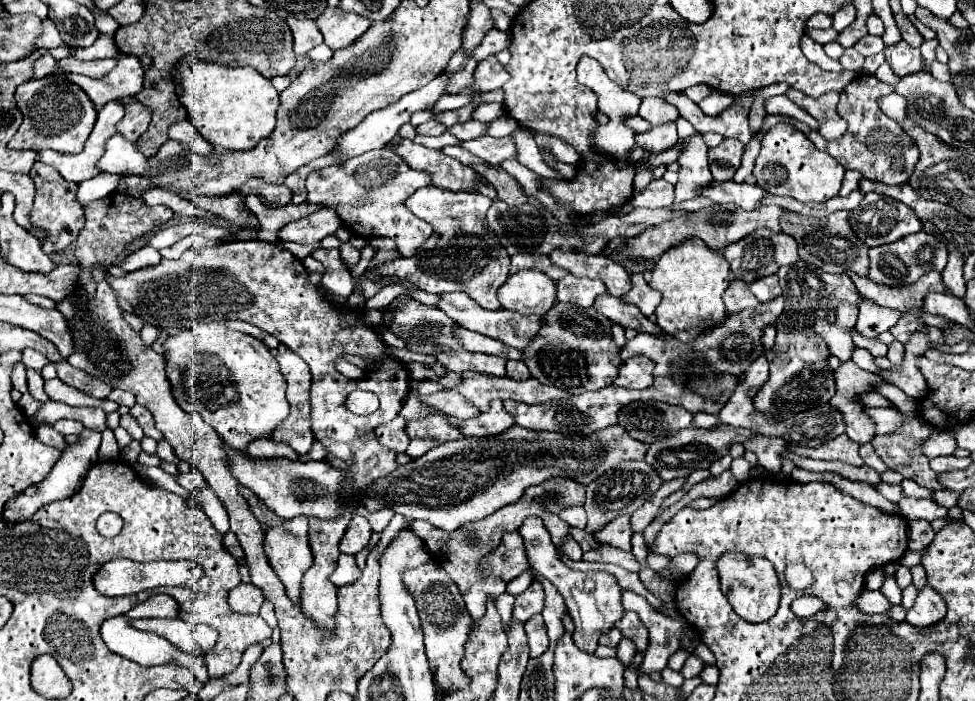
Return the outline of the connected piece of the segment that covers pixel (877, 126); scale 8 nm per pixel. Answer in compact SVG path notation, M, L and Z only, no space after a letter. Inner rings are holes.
M864 75L854 79L842 93L840 93L840 103L838 103L838 115L848 123L846 135L836 139L836 141L826 141L820 133L808 131L804 123L798 123L794 119L784 119L786 123L792 123L798 131L802 131L820 151L826 151L832 155L844 169L848 167L858 167L866 179L880 181L886 185L904 185L908 183L920 151L918 145L906 135L906 131L900 127L898 121L886 117L880 107L878 99L888 93L888 85L874 79L874 75ZM906 143L906 145L902 145Z

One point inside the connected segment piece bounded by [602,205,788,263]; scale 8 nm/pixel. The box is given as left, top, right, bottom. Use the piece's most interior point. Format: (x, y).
(717, 226)

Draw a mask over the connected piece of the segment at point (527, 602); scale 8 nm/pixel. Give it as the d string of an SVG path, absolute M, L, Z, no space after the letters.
M534 581L522 595L516 597L514 617L526 623L532 615L542 613L542 609L544 609L544 589L540 581Z

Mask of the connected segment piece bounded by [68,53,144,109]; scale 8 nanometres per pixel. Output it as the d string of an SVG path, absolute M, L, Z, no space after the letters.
M118 53L116 67L104 79L88 79L82 75L68 75L72 83L78 83L94 101L96 109L100 109L110 99L120 99L128 95L136 95L144 85L144 71L140 61L134 55Z

